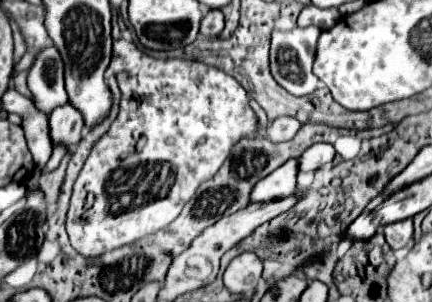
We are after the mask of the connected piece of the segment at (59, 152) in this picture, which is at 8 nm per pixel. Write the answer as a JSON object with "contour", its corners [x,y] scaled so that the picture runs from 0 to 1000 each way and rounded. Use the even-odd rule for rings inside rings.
{"contour":[[[130,480],[130,487],[123,490],[123,503],[113,533],[97,560],[97,573],[116,570],[130,560],[137,550],[146,520],[153,513],[153,507],[155,500],[153,493],[148,493],[148,487],[144,487],[141,480]]]}

